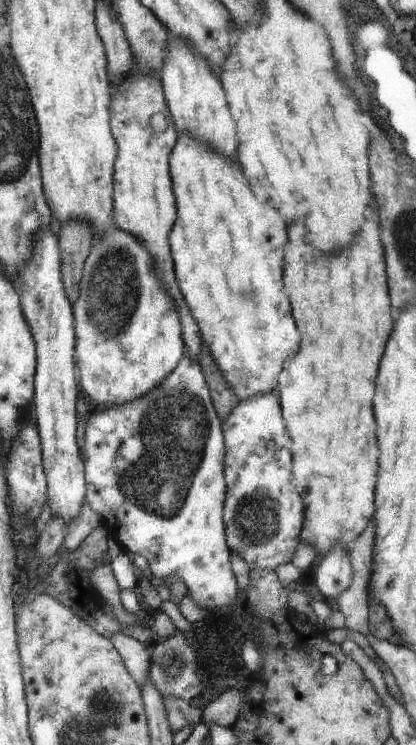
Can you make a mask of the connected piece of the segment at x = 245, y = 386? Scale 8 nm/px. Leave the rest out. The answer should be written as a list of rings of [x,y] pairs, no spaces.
[[[183,133],[176,141],[174,148],[169,154],[169,169],[173,182],[173,193],[175,194],[178,218],[169,234],[169,243],[171,255],[173,258],[173,269],[175,272],[176,282],[180,292],[189,306],[190,312],[197,322],[199,333],[204,344],[208,347],[212,355],[216,368],[220,370],[230,388],[238,397],[240,402],[247,401],[256,395],[267,395],[276,388],[276,380],[280,370],[284,368],[284,362],[290,358],[290,354],[294,354],[300,346],[300,332],[292,320],[290,314],[290,302],[288,296],[284,294],[284,278],[280,282],[280,274],[282,274],[282,258],[284,258],[284,248],[286,248],[286,230],[284,230],[284,222],[280,220],[278,212],[268,204],[268,202],[260,202],[256,200],[256,196],[250,190],[250,184],[244,180],[244,174],[240,172],[240,164],[232,159],[224,158],[203,143],[200,143],[191,135]]]

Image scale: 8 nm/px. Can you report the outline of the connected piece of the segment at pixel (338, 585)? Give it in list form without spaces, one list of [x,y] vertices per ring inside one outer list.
[[[340,544],[322,557],[316,570],[316,586],[327,599],[337,599],[353,581],[348,551]]]

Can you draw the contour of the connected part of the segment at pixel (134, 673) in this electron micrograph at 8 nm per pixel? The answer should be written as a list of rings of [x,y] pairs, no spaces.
[[[126,633],[112,635],[110,642],[116,647],[126,670],[136,684],[142,688],[149,679],[150,644],[130,638]]]

